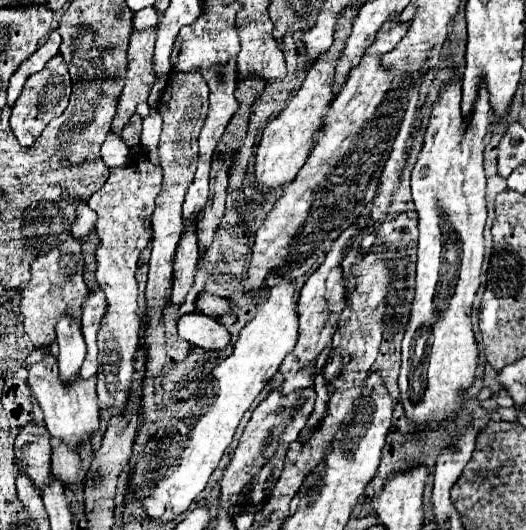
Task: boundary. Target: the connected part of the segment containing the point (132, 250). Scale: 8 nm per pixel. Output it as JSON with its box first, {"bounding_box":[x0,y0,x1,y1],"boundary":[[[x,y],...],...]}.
{"bounding_box":[89,158,161,414],"boundary":[[[133,158],[125,168],[111,168],[109,180],[101,190],[89,198],[89,208],[97,212],[95,232],[101,240],[97,248],[97,272],[95,278],[107,296],[109,310],[103,318],[97,342],[99,342],[99,372],[97,372],[97,394],[99,408],[121,414],[127,408],[135,354],[139,350],[139,330],[141,316],[137,312],[137,280],[135,266],[141,250],[149,244],[151,232],[143,228],[143,218],[153,214],[155,198],[161,190],[161,168],[153,166],[149,160]]]}

